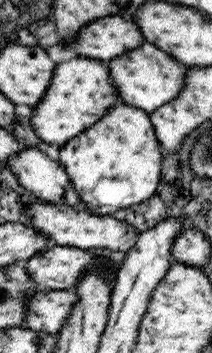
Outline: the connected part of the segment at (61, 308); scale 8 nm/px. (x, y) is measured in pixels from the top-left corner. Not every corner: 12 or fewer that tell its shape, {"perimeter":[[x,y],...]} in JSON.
{"perimeter":[[42,288],[27,299],[24,326],[59,335],[75,290]]}

